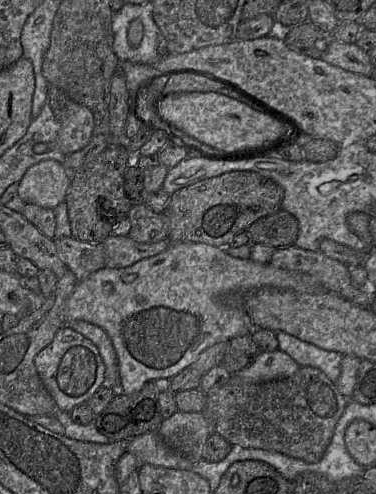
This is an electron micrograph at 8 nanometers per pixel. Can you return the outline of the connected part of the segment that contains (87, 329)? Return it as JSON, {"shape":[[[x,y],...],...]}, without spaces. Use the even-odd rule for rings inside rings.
{"shape":[[[83,320],[69,321],[64,327],[75,330],[93,342],[105,365],[104,384],[109,386],[115,395],[122,394],[118,358],[107,333],[101,327]]]}

